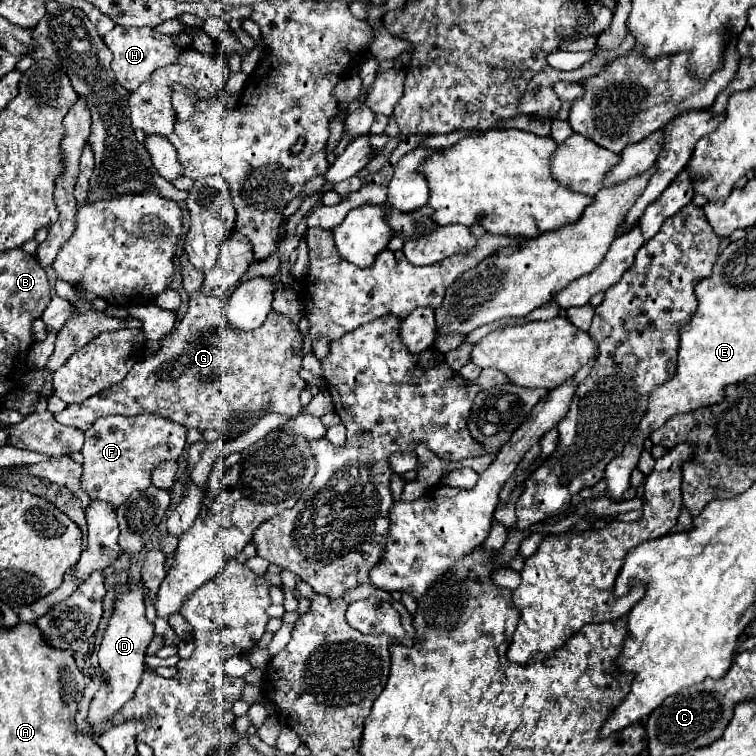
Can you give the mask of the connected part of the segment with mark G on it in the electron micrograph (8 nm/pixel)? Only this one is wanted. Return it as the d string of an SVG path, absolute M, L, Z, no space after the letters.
M182 255L182 279L184 289L190 295L188 311L176 325L176 329L168 335L162 349L156 355L144 357L140 363L136 363L136 367L132 367L132 371L120 383L116 383L116 387L108 387L108 391L100 391L100 395L94 395L92 399L86 399L80 405L68 405L64 411L56 413L54 415L56 421L86 431L98 417L134 416L150 411L160 417L182 423L188 429L200 427L200 429L216 429L220 433L234 431L234 435L240 435L242 431L258 423L260 413L280 413L284 417L296 417L300 413L300 393L306 387L306 383L298 375L298 369L302 367L302 339L298 329L284 315L272 311L266 323L262 325L266 329L260 327L256 331L236 333L228 327L224 311L226 299L210 297L200 291L204 283L204 273L196 271L188 263L186 255Z

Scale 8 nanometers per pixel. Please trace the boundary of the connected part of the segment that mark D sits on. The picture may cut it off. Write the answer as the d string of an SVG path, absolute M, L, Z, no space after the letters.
M134 583L134 585L136 587L132 587L132 591L128 595L124 595L122 599L116 601L114 613L108 621L108 627L104 631L104 637L102 637L102 643L98 649L98 661L100 661L100 667L106 671L108 681L94 695L94 701L90 705L90 715L88 715L90 725L108 723L112 719L112 715L116 715L116 711L120 711L120 707L124 707L124 703L132 699L132 695L136 693L136 687L144 675L144 669L146 669L146 663L144 663L146 647L148 647L150 639L154 637L154 625L148 623L148 619L144 615L144 597L142 597L140 583Z

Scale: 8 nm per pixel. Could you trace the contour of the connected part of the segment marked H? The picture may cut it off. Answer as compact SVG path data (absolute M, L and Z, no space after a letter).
M116 25L114 31L104 35L104 43L108 45L108 49L114 55L112 71L116 75L116 81L120 85L124 85L128 91L134 91L136 87L140 87L140 83L148 81L150 75L156 69L160 69L164 65L178 63L178 57L184 51L182 47L176 45L174 35L156 33L152 27L122 27L122 25Z

